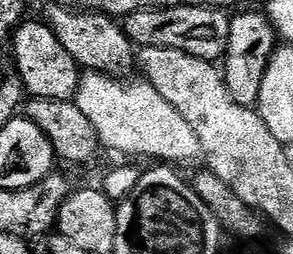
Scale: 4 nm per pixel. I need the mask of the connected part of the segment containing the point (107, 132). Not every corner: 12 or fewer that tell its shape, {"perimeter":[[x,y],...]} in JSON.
{"perimeter":[[81,74],[101,144],[192,163],[201,136],[147,81]]}

